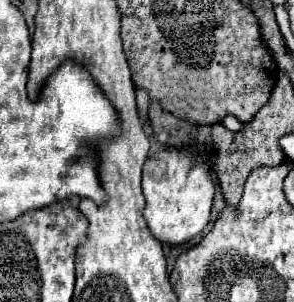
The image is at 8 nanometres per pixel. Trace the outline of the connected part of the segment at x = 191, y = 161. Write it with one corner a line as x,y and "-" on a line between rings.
163,150
147,158
143,166
143,194
147,200
145,220
151,234
171,246
189,242
199,236
211,220
211,202
215,184
211,180
209,166
195,150

